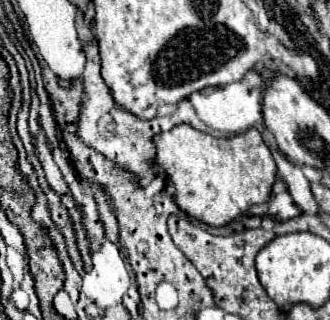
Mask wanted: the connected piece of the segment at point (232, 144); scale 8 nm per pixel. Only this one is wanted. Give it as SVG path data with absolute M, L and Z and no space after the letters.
M178 125L168 133L160 133L158 137L154 137L154 143L158 149L156 153L158 167L162 173L168 175L168 181L174 183L176 187L174 199L178 207L186 211L190 217L200 219L212 227L224 227L244 217L250 211L250 207L270 201L272 187L276 181L276 163L272 159L270 149L262 141L262 135L256 129L248 129L246 133L230 139L218 139L190 125Z

